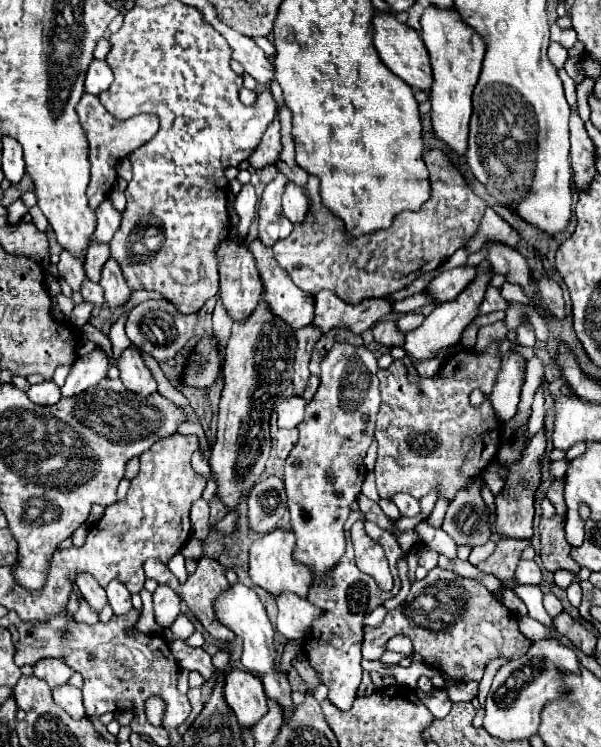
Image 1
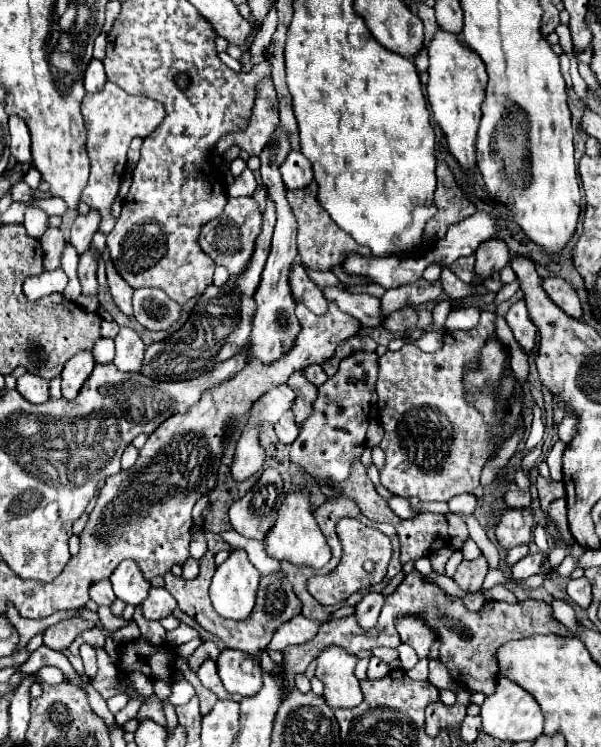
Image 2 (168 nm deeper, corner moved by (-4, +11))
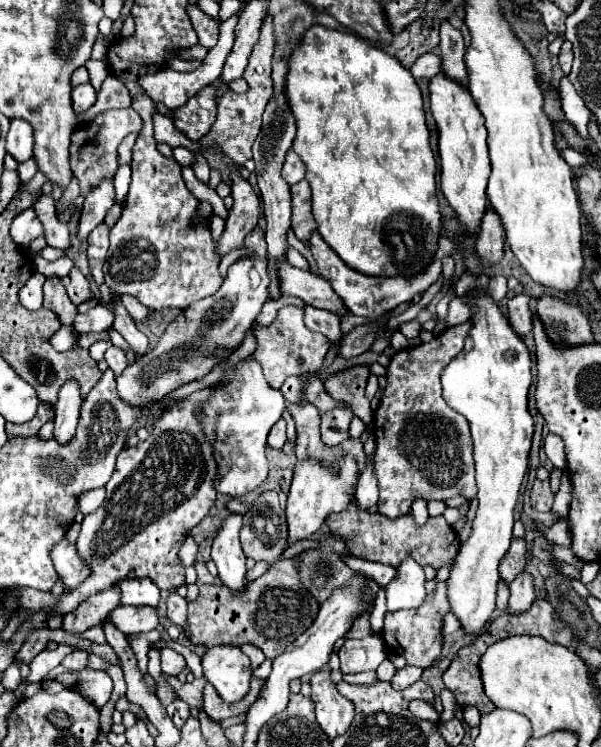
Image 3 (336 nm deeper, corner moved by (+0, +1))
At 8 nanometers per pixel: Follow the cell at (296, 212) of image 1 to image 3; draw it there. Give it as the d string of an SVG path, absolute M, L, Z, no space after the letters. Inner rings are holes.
M290 149L288 155L286 155L286 163L284 163L284 169L282 169L282 177L288 185L296 185L304 179L306 175L306 169L304 165L300 163L300 157Z

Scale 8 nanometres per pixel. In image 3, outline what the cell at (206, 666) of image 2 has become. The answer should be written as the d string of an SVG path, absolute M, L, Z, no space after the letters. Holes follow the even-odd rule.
M252 678L250 682L250 693L240 701L240 703L224 703L220 699L220 695L216 695L216 689L206 683L204 687L204 711L216 719L216 721L222 721L222 719L228 719L228 717L236 717L236 715L242 715L246 709L248 709L248 703L252 703L252 699L256 699L256 691L260 691L264 684L264 680L260 678Z

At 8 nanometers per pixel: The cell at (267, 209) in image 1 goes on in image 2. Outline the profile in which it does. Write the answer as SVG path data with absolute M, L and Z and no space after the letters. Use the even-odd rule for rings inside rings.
M268 201L266 211L264 211L264 223L260 237L256 239L256 249L252 253L252 261L240 277L230 277L224 287L208 287L196 307L192 309L188 321L168 335L166 339L152 343L146 347L144 355L144 365L140 369L142 375L152 377L154 381L186 381L192 377L198 377L206 371L212 371L216 363L230 359L236 355L246 343L248 343L248 333L252 329L252 313L256 311L256 303L252 301L258 283L260 283L260 273L264 269L268 251L270 251L270 239L276 223L276 213L274 213L274 203Z

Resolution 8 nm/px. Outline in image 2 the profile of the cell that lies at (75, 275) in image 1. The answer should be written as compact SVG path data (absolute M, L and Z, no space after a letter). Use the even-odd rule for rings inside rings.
M90 209L88 215L78 215L76 221L72 223L70 243L76 247L80 255L90 249L92 237L98 231L98 223L100 223L100 213L96 209Z

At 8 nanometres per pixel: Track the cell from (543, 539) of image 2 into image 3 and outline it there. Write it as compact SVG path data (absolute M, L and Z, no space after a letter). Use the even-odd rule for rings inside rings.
M569 519L556 522L552 527L545 527L541 523L537 522L536 527L538 531L543 534L552 543L562 545L563 547L570 548L572 545Z

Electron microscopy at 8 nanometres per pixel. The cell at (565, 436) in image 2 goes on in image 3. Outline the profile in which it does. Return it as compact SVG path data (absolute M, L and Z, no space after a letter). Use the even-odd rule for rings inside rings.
M548 433L546 441L544 441L544 451L546 451L546 457L552 461L554 467L558 469L564 469L566 467L566 455L564 455L564 443L558 435L554 433Z

